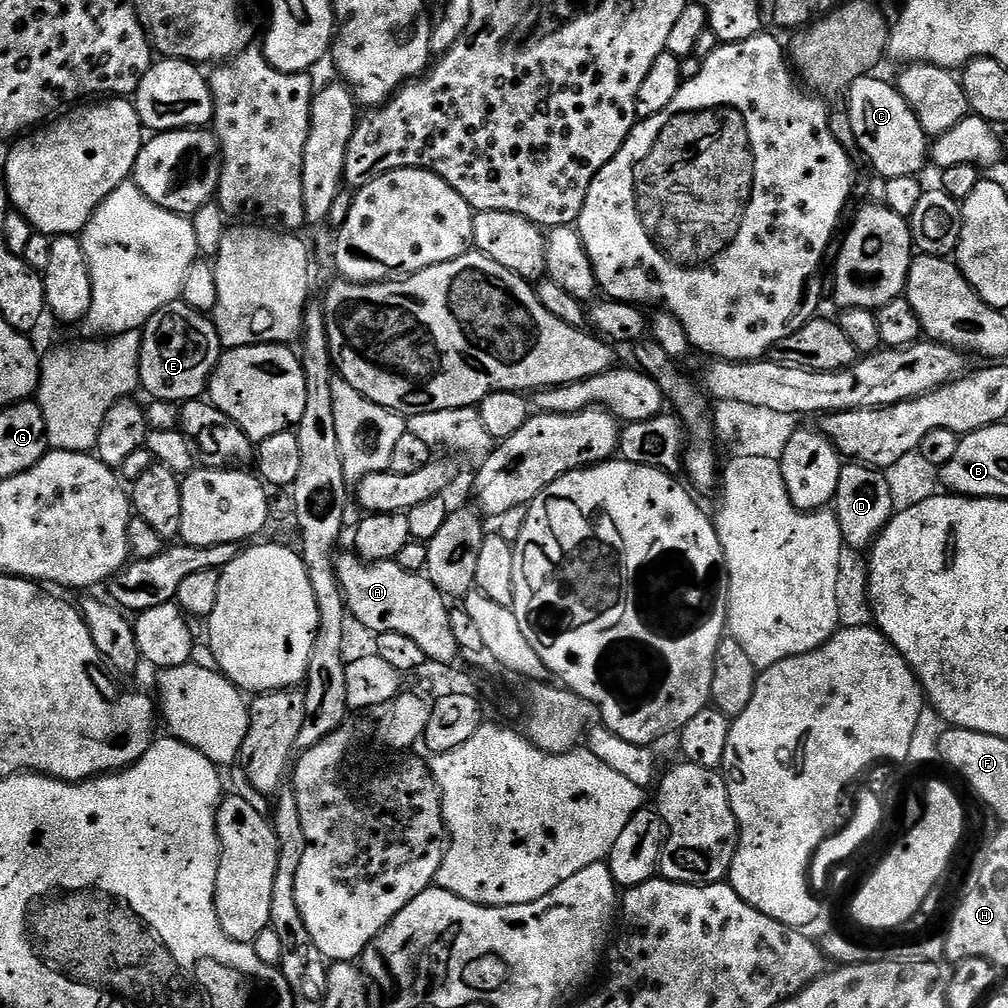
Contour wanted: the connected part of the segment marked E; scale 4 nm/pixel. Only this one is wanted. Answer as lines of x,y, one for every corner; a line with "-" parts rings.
177,302
168,304
154,318
150,318
142,329
142,350
140,351
140,382
143,391
149,392
149,397
158,400
198,400
207,393
208,377
216,369
220,361
222,345
216,325
205,313
195,312
188,304

